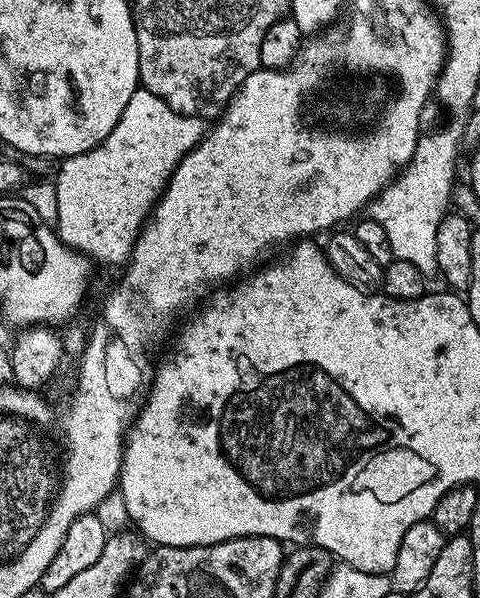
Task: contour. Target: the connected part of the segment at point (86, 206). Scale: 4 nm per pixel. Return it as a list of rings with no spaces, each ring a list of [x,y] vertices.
[[[142,88],[135,90],[133,96],[129,96],[129,104],[125,104],[125,112],[121,112],[121,120],[117,120],[117,128],[113,128],[101,144],[58,163],[59,175],[53,178],[57,188],[57,220],[53,226],[59,237],[71,249],[87,255],[92,263],[104,262],[107,266],[122,267],[130,258],[131,249],[177,164],[181,164],[183,157],[206,138],[208,129],[208,119],[178,114],[161,100],[161,96],[153,96],[153,92]]]

